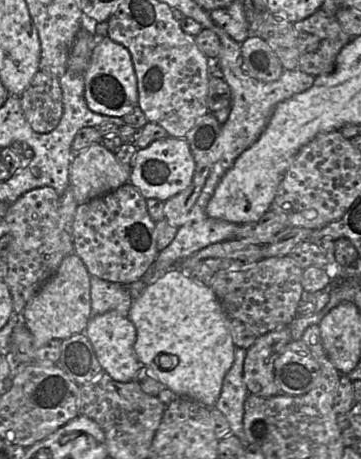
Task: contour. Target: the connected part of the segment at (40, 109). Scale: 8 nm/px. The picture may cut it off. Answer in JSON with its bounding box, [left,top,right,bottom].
[19,71,63,133]

